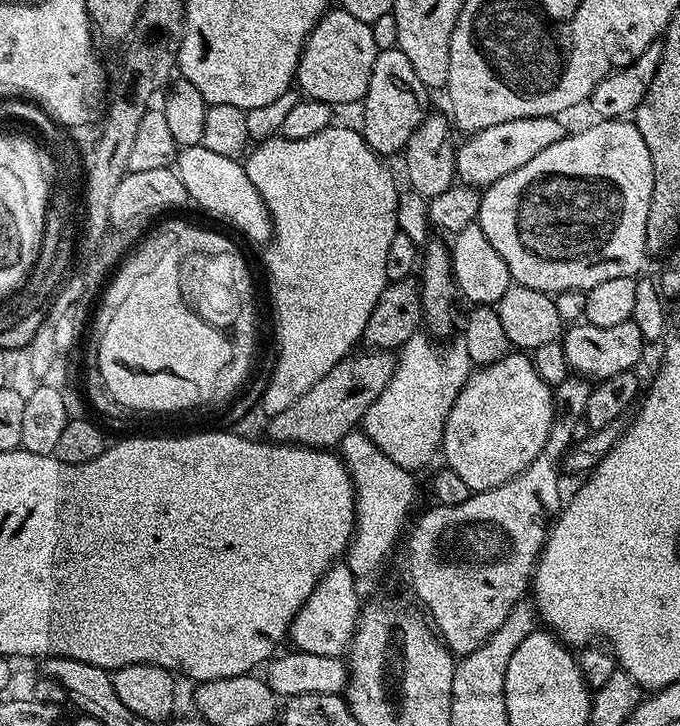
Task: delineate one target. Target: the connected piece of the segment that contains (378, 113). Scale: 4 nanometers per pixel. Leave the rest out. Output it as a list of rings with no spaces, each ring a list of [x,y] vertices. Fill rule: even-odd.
[[[395,46],[381,47],[376,53],[374,70],[370,74],[370,86],[364,95],[364,128],[362,135],[373,152],[381,157],[389,158],[403,153],[407,140],[414,135],[412,124],[416,123],[416,116],[420,114],[420,104],[416,104],[416,96],[430,96],[430,90],[414,74],[414,66],[410,66],[410,58],[402,54],[402,50]]]

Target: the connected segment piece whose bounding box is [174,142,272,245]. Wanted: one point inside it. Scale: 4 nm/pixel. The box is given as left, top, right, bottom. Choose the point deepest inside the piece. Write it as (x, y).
(218, 185)

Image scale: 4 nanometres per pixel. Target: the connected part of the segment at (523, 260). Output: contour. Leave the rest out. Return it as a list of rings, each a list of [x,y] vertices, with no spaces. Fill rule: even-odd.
[[[625,118],[622,120],[600,120],[598,126],[600,128],[584,128],[577,136],[572,134],[565,134],[560,139],[559,144],[550,146],[542,154],[530,158],[530,162],[526,162],[526,166],[522,166],[518,170],[514,170],[512,176],[506,178],[498,178],[496,184],[492,184],[480,197],[480,214],[478,223],[483,232],[488,233],[490,238],[490,246],[494,246],[498,250],[498,254],[504,256],[506,266],[512,271],[513,281],[519,282],[522,286],[530,286],[531,288],[543,288],[545,290],[559,290],[562,288],[583,288],[585,290],[598,286],[598,282],[606,282],[606,278],[626,278],[636,274],[640,268],[640,256],[647,257],[649,255],[648,247],[646,246],[646,214],[648,213],[648,193],[654,190],[654,170],[650,167],[648,162],[648,151],[646,150],[646,142],[638,134],[638,126],[633,123],[631,119]]]

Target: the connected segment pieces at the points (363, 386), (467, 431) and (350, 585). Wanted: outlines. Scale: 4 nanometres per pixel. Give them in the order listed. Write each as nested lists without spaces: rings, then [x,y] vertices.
[[[369,347],[368,352],[353,351],[339,360],[314,386],[303,389],[287,401],[284,409],[268,421],[269,441],[278,444],[300,444],[303,448],[335,449],[346,434],[363,421],[366,410],[386,390],[396,369],[397,357],[389,349]]]
[[[520,350],[509,351],[498,362],[477,367],[462,386],[444,427],[442,460],[472,492],[485,492],[491,488],[500,488],[510,478],[522,474],[534,458],[546,446],[552,421],[552,388],[536,369],[536,361],[531,355]]]
[[[337,562],[328,569],[326,575],[316,583],[316,589],[306,598],[298,610],[290,629],[291,647],[306,654],[326,654],[343,657],[352,643],[356,632],[356,622],[362,611],[362,599],[356,589],[358,578],[348,568],[347,563]]]

